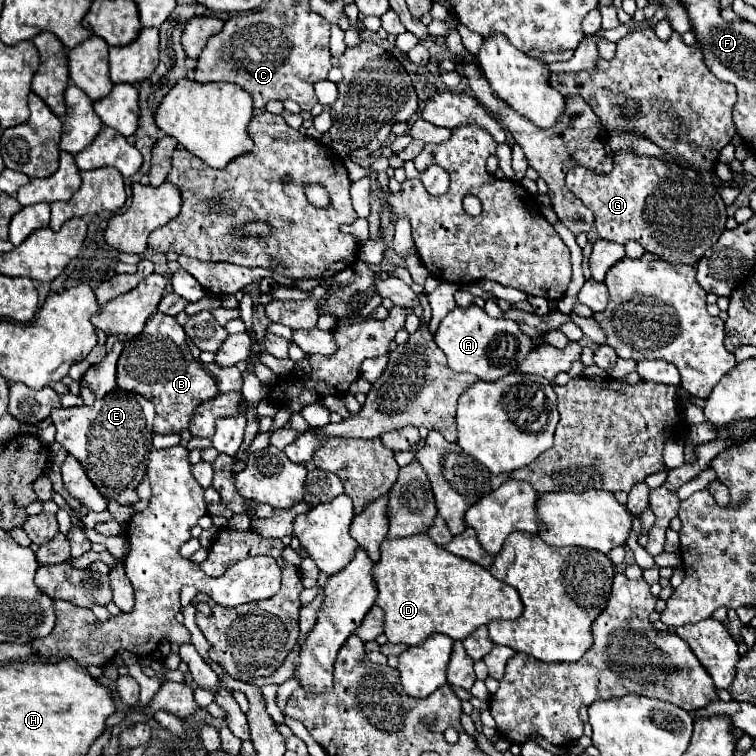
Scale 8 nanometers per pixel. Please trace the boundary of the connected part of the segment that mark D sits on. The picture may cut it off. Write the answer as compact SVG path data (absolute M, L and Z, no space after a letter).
M427 533L405 539L385 539L381 559L371 571L377 585L377 605L385 611L385 635L391 643L419 645L431 633L445 633L463 641L479 625L493 619L517 619L523 603L517 589L495 579L489 569L461 559L435 545Z

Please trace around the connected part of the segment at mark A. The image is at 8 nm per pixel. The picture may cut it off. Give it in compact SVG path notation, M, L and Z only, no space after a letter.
M471 305L467 309L455 307L451 313L447 313L439 323L435 343L447 355L449 369L473 373L483 381L495 381L497 377L513 373L533 349L531 339L519 329L515 321L493 319L477 305Z

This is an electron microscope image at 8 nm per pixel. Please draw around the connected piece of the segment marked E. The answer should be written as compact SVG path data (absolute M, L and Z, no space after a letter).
M115 387L103 399L97 399L91 407L53 409L51 421L57 429L55 441L73 455L107 501L117 501L129 507L139 501L137 487L145 477L149 453L153 449L153 403L137 393L127 393Z

